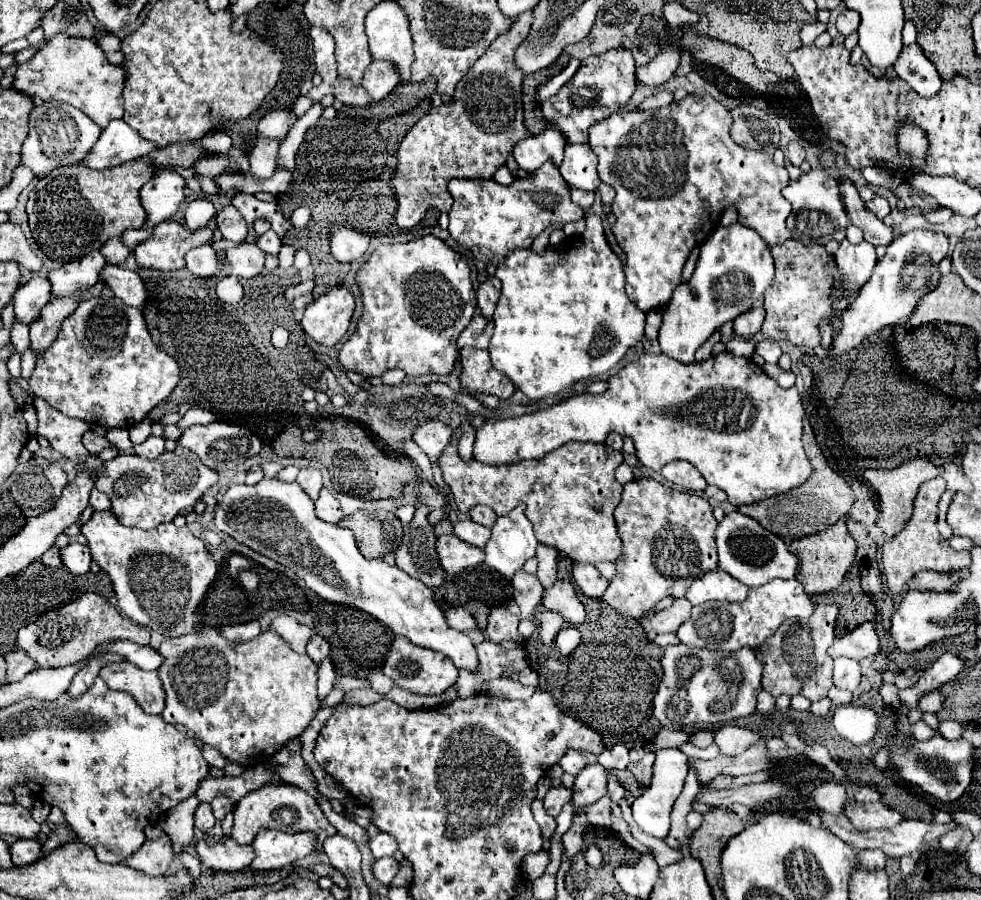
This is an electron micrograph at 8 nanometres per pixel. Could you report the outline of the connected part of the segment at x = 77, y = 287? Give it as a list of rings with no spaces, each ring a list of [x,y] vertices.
[[[92,251],[84,259],[78,259],[74,263],[68,263],[68,265],[62,265],[60,269],[50,271],[48,279],[52,283],[52,297],[74,295],[94,285],[104,265],[106,265],[104,255],[100,251]]]

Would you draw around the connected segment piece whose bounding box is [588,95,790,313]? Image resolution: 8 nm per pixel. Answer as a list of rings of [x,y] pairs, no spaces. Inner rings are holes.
[[[688,95],[678,103],[672,101],[658,113],[622,107],[588,129],[588,143],[598,157],[598,175],[616,189],[616,199],[612,203],[612,213],[616,215],[614,235],[628,257],[626,295],[644,313],[668,303],[674,287],[682,281],[680,273],[688,253],[712,235],[726,207],[734,207],[738,211],[738,221],[752,227],[770,247],[790,237],[786,227],[790,203],[782,197],[782,189],[790,183],[788,171],[778,167],[772,155],[736,145],[728,133],[730,123],[730,111],[722,103],[710,95]]]

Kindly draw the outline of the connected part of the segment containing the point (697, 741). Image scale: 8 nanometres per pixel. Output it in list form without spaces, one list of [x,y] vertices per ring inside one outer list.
[[[698,731],[698,733],[694,733],[692,737],[690,737],[690,741],[696,745],[696,747],[708,747],[708,745],[712,745],[714,743],[714,737],[712,737],[712,733],[710,731]]]

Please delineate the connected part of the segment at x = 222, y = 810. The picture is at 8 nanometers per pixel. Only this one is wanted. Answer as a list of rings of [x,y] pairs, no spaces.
[[[216,797],[210,805],[212,805],[212,811],[214,811],[214,817],[224,819],[224,815],[236,807],[236,801],[228,799],[228,797]]]

